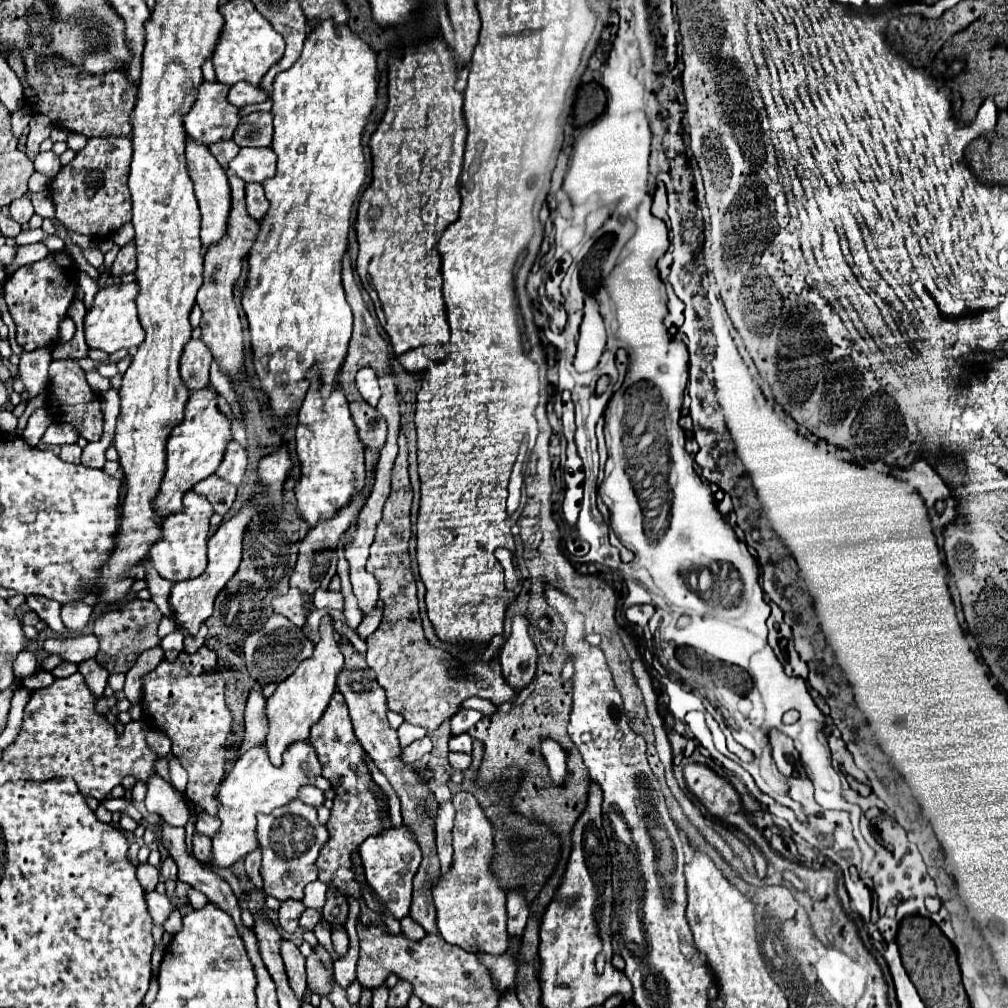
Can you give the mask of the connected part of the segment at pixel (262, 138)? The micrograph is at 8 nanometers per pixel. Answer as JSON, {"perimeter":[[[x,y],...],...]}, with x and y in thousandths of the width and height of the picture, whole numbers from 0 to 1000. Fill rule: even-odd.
{"perimeter":[[[249,112],[239,116],[231,134],[237,146],[269,146],[271,112]]]}

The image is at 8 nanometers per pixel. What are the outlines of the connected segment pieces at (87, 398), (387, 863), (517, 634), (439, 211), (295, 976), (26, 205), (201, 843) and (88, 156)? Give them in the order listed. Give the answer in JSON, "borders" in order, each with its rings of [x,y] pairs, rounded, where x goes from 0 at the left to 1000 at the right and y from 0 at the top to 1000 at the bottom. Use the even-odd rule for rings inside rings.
{"borders":[[[[53,356],[49,362],[47,408],[55,420],[70,420],[86,438],[98,438],[102,430],[100,396],[84,378],[84,368],[74,356]]],[[[402,816],[398,820],[378,824],[378,828],[370,828],[358,836],[356,848],[362,860],[364,876],[372,882],[372,886],[382,894],[382,898],[394,912],[404,910],[408,900],[408,884],[410,884],[408,874],[410,868],[414,866],[414,860],[418,858],[418,840],[414,840],[414,832],[410,832],[410,824],[406,824]]],[[[513,610],[509,614],[507,632],[495,644],[495,658],[499,664],[499,674],[515,688],[525,682],[531,672],[533,644],[525,630],[523,614]]],[[[434,31],[434,35],[428,39],[428,41],[424,41],[424,43],[416,43],[414,47],[408,47],[408,49],[404,49],[402,53],[388,53],[386,55],[386,84],[384,84],[384,94],[386,94],[386,102],[384,102],[384,110],[382,110],[382,114],[380,114],[380,118],[378,118],[378,122],[376,122],[376,126],[374,126],[374,130],[368,134],[368,140],[366,140],[366,146],[368,146],[368,154],[370,154],[370,178],[368,178],[368,182],[366,182],[366,186],[362,188],[362,191],[358,193],[358,199],[356,199],[356,209],[354,209],[354,219],[352,219],[352,231],[354,231],[354,239],[356,239],[356,255],[354,255],[354,271],[356,271],[356,275],[358,275],[358,281],[360,281],[360,285],[364,287],[364,291],[368,293],[368,297],[370,297],[370,301],[372,301],[372,311],[374,311],[374,314],[376,314],[376,320],[378,320],[378,324],[384,328],[384,332],[386,332],[386,336],[388,336],[388,342],[390,342],[390,348],[392,348],[392,354],[394,354],[394,358],[400,362],[400,366],[404,368],[404,370],[422,370],[424,366],[426,366],[426,362],[428,360],[436,360],[438,358],[438,354],[441,354],[441,352],[436,352],[438,348],[438,344],[439,344],[439,340],[443,340],[443,336],[445,336],[445,322],[443,322],[443,313],[441,313],[441,299],[439,299],[439,293],[438,293],[438,287],[436,287],[436,281],[434,281],[434,275],[436,275],[436,269],[438,269],[438,255],[436,255],[436,251],[434,251],[434,241],[436,241],[436,237],[438,237],[438,233],[439,233],[439,229],[447,223],[447,221],[451,221],[453,219],[453,215],[455,215],[455,203],[457,203],[457,195],[455,195],[455,186],[453,186],[453,182],[455,182],[455,174],[457,174],[457,164],[459,164],[459,152],[461,152],[461,136],[463,136],[463,126],[461,126],[461,116],[459,116],[459,94],[451,88],[451,82],[453,82],[453,63],[449,63],[449,57],[447,57],[447,45],[443,43],[443,41],[439,41],[439,33],[438,31]]],[[[281,934],[281,938],[279,938],[279,947],[281,947],[281,953],[283,953],[285,967],[287,967],[287,977],[289,977],[289,981],[293,983],[295,991],[301,993],[301,987],[303,987],[303,981],[305,981],[303,949],[301,949],[299,943],[297,943],[291,936],[287,936],[287,934]]],[[[27,193],[15,197],[11,203],[9,203],[9,209],[11,209],[11,215],[17,219],[17,221],[27,221],[31,215],[33,215],[33,203],[29,199]]],[[[195,824],[191,826],[191,848],[201,856],[207,854],[207,850],[209,850],[209,832]]],[[[108,136],[108,138],[86,138],[86,144],[76,150],[74,158],[61,166],[61,170],[51,180],[49,191],[55,201],[57,217],[70,229],[90,233],[94,237],[106,237],[110,235],[120,223],[130,219],[130,191],[126,186],[128,178],[128,162],[130,162],[130,136]]]]}

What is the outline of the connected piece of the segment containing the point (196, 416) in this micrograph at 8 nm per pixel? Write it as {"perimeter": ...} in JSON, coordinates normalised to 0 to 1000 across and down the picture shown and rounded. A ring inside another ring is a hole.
{"perimeter":[[[209,386],[191,388],[184,402],[184,414],[180,422],[176,422],[166,436],[166,467],[152,501],[156,517],[164,515],[164,511],[180,507],[182,491],[189,487],[193,479],[213,469],[213,465],[219,459],[219,453],[223,451],[223,441],[227,436],[229,436],[229,420],[217,408],[215,392]]]}

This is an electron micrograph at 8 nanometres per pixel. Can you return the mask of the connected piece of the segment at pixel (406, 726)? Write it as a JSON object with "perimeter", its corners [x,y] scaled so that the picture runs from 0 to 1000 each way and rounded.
{"perimeter":[[[400,717],[400,719],[394,723],[394,731],[396,731],[398,741],[408,739],[412,733],[418,733],[418,731],[422,731],[422,729],[424,729],[422,723],[418,723],[418,721],[414,721],[414,719],[408,719],[408,717]]]}

